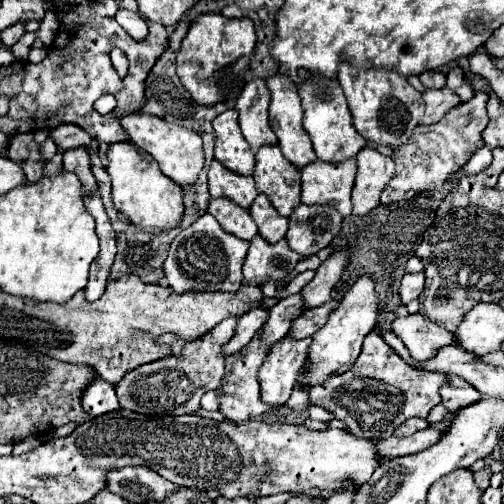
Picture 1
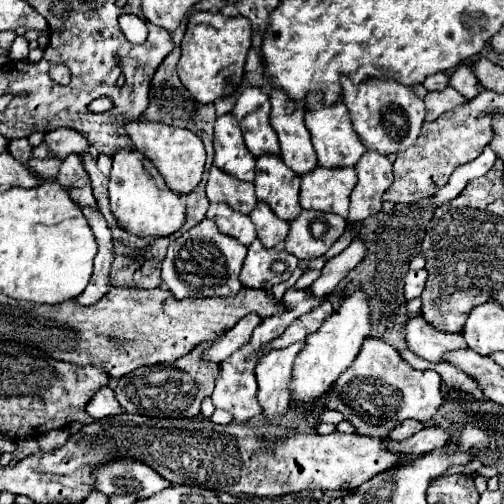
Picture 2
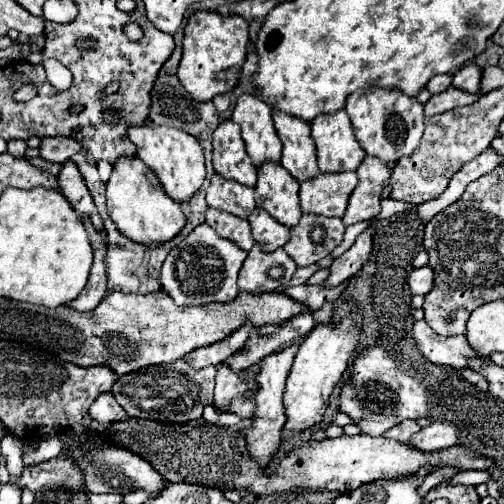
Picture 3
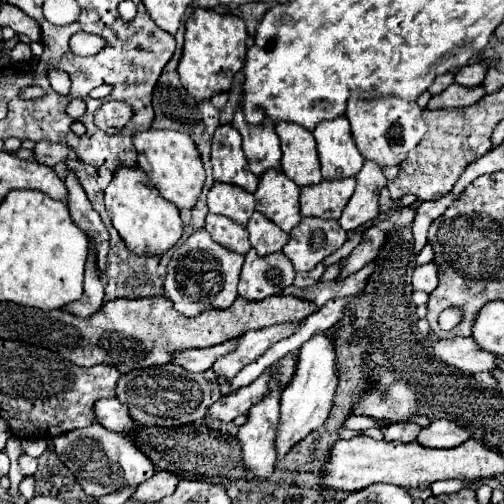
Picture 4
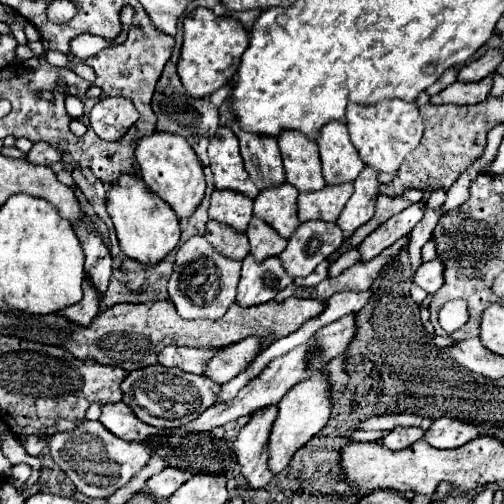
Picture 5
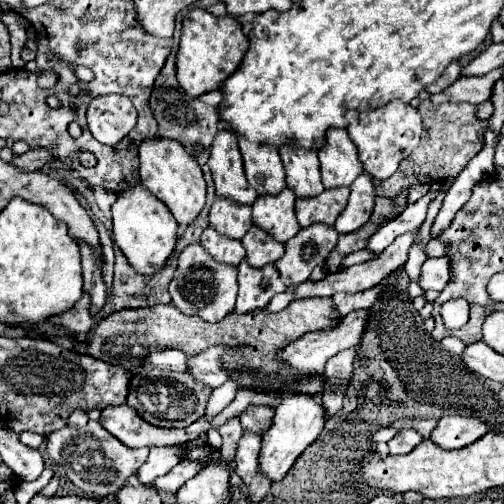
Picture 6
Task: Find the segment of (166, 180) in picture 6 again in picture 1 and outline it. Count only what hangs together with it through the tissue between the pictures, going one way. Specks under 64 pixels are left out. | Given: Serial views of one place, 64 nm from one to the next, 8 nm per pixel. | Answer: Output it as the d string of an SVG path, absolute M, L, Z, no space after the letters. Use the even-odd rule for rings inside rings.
M142 112L124 116L120 120L120 124L128 132L132 144L138 146L140 150L148 152L158 162L160 172L164 172L164 176L172 178L172 182L176 182L180 188L188 188L198 180L198 174L204 166L204 150L202 150L202 140L194 130L170 124L162 118L148 116Z

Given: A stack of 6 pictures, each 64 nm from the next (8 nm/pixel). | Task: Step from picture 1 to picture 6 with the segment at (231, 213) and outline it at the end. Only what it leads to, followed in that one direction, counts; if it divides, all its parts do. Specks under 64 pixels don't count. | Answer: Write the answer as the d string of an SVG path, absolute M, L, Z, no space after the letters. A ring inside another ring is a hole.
M206 228L206 230L202 232L200 244L204 246L204 250L206 250L214 260L220 260L220 264L238 266L238 264L244 260L242 242L232 240L232 238L224 238L224 236L216 234L212 228Z

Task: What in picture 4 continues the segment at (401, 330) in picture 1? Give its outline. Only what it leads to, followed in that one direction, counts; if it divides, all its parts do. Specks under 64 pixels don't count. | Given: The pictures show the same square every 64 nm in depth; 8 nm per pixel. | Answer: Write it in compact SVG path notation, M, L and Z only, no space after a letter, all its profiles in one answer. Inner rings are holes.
M422 318L418 322L422 340L430 342L434 348L434 356L446 364L452 364L454 368L460 368L466 374L476 372L492 372L498 368L496 356L490 352L484 352L482 348L476 348L476 342L472 338L452 338L452 340L438 340L432 342L428 336L428 320Z

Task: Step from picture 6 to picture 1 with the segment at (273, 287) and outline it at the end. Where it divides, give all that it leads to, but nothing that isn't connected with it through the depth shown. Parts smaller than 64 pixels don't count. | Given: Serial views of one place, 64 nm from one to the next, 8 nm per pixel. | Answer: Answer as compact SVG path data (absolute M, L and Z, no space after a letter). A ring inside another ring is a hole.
M254 236L242 274L248 284L262 286L264 282L284 280L294 270L298 260L300 256L288 248L286 240L280 240L278 244L268 244L262 236Z

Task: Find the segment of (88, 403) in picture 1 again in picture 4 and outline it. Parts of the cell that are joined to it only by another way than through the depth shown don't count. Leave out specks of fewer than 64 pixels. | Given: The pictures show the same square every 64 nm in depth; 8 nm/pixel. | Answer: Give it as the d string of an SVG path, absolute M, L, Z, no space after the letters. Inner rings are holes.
M116 398L98 400L94 404L94 412L96 412L96 420L112 432L132 434L138 428L138 424L130 418L128 408L124 408L124 404L120 404L120 400Z

